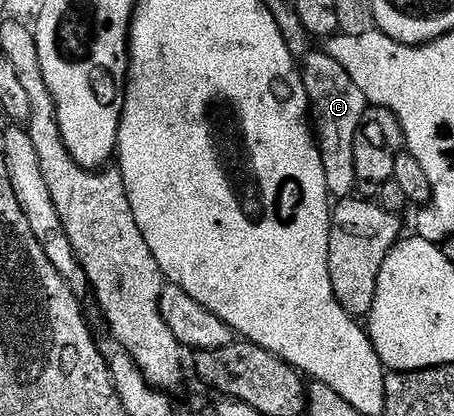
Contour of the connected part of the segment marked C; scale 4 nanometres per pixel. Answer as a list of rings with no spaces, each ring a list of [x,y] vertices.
[[[313,50],[303,57],[302,75],[310,120],[322,154],[322,170],[326,170],[328,195],[332,198],[351,197],[356,192],[354,134],[358,130],[358,122],[362,122],[362,114],[370,107],[368,99],[362,90],[358,90],[358,86],[354,86],[350,74],[346,74],[346,70],[342,70],[339,62],[327,51]]]

